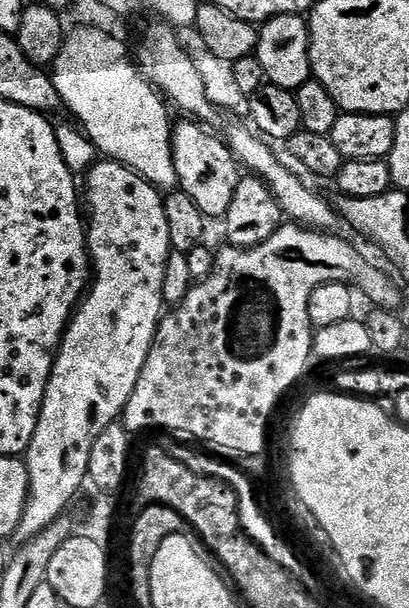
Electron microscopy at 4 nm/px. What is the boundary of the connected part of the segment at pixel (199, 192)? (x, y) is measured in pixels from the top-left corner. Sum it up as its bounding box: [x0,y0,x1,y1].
[172,122,241,220]

